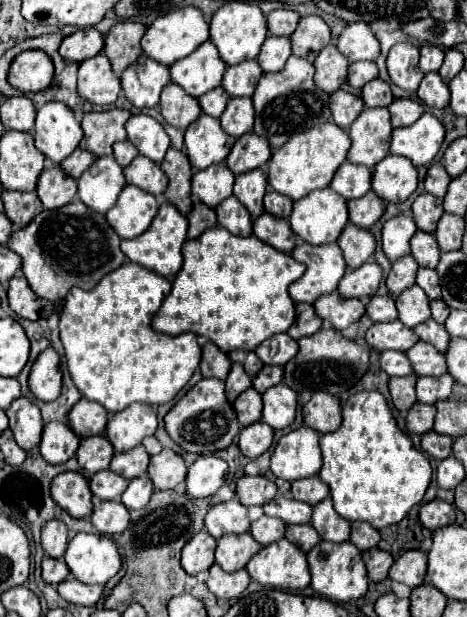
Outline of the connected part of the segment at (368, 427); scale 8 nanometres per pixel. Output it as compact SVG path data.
M362 391L346 401L340 429L322 435L320 447L324 463L318 477L330 487L336 513L348 521L368 521L374 529L400 523L422 501L432 477L428 459L398 429L378 391Z

